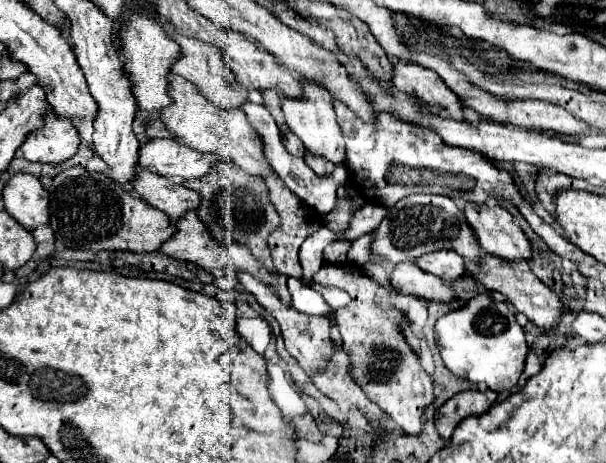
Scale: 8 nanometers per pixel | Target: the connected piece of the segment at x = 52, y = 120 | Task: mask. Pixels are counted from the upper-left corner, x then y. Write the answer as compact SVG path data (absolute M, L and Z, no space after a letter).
M49 113L45 127L29 133L27 141L19 149L27 161L59 165L77 153L79 143L75 125Z

